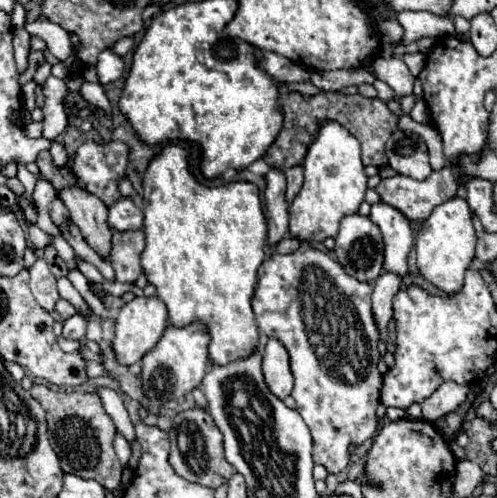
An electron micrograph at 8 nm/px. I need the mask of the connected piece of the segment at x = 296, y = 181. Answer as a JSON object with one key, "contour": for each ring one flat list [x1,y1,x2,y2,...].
{"contour":[[295,166,295,168,285,170,285,178,287,178,287,200,291,202,303,186,303,168]]}

